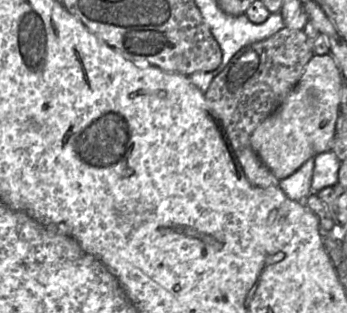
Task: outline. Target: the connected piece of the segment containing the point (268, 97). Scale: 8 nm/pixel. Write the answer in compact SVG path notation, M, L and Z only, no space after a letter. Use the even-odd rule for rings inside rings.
M284 26L272 36L241 48L212 80L204 93L210 112L219 123L252 186L262 188L279 186L280 180L254 152L250 136L256 127L285 101L313 56L314 40L310 39L303 30Z

